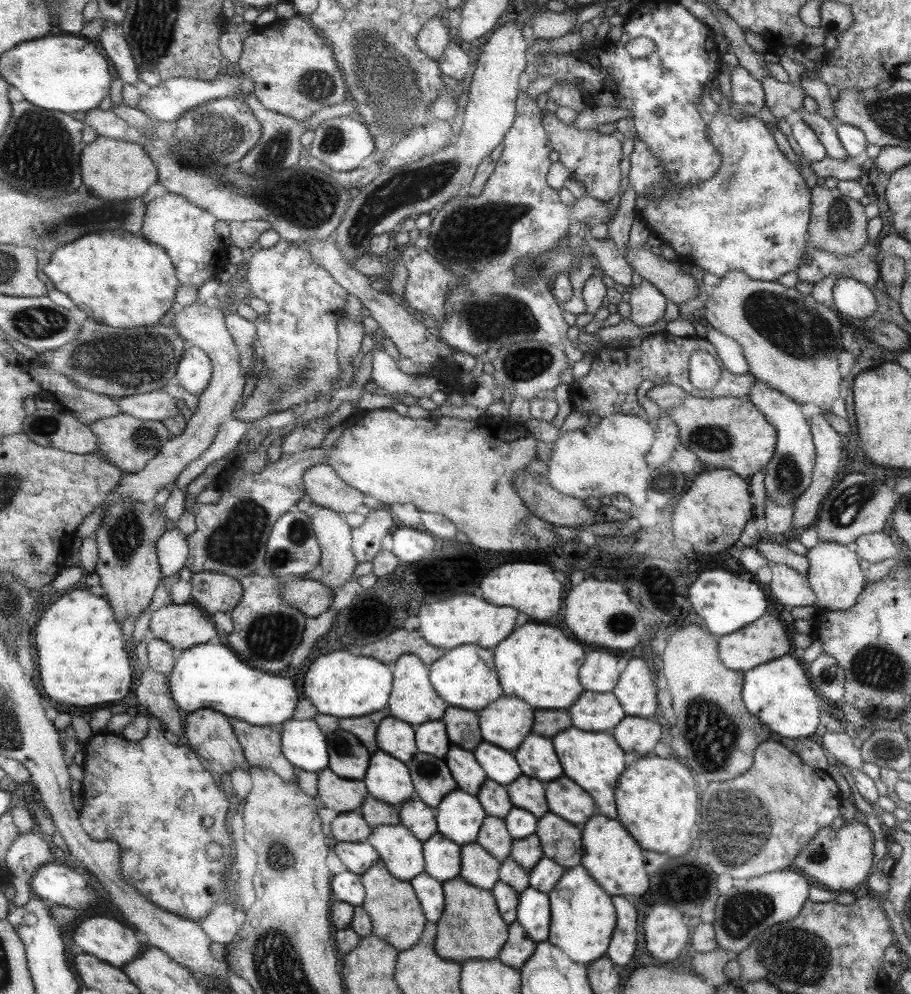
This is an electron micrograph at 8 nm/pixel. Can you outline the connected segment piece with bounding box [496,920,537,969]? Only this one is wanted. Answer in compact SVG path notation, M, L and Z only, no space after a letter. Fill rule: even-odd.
M517 920L508 925L510 934L496 959L507 966L519 969L530 959L537 943L526 934L526 930Z

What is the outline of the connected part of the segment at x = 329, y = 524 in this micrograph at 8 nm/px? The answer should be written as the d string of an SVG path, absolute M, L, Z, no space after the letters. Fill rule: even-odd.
M317 505L317 509L312 523L322 548L318 579L337 590L356 578L355 568L360 563L352 547L352 527L343 514L324 506Z

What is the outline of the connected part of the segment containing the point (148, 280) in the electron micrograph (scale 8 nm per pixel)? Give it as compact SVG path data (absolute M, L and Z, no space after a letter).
M127 230L87 234L59 248L51 254L49 263L44 266L44 273L57 290L66 294L81 310L87 310L87 316L115 328L162 324L169 312L177 308L175 290L180 282L174 260L162 246L148 242L145 238L139 238Z

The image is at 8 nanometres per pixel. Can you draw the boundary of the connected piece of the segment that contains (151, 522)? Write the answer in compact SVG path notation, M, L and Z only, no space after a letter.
M134 498L116 500L106 510L104 523L95 534L100 550L97 574L119 624L129 618L135 620L143 610L147 610L153 604L157 588L162 584L158 540L166 533L171 523L162 512L162 506L158 505L159 511L153 511L154 505L157 506Z

